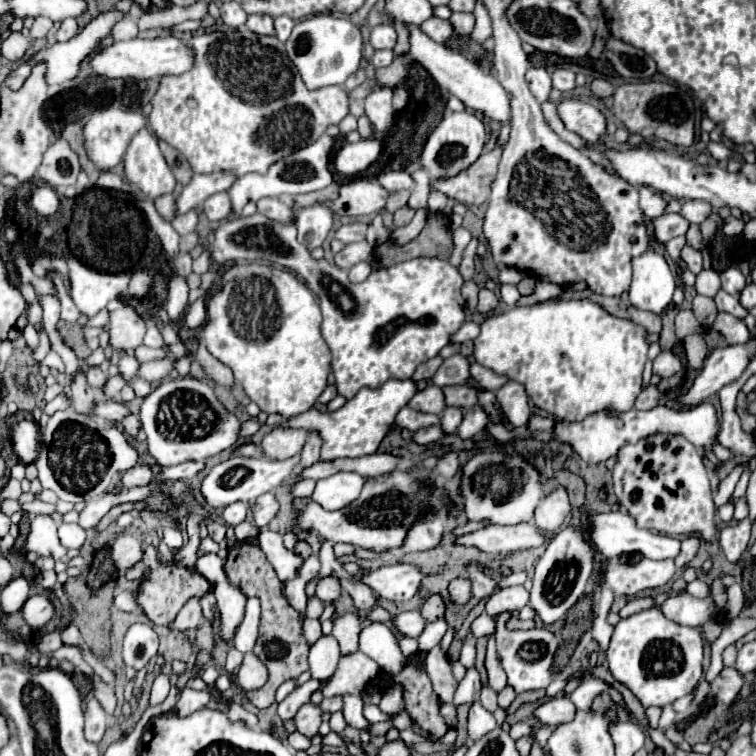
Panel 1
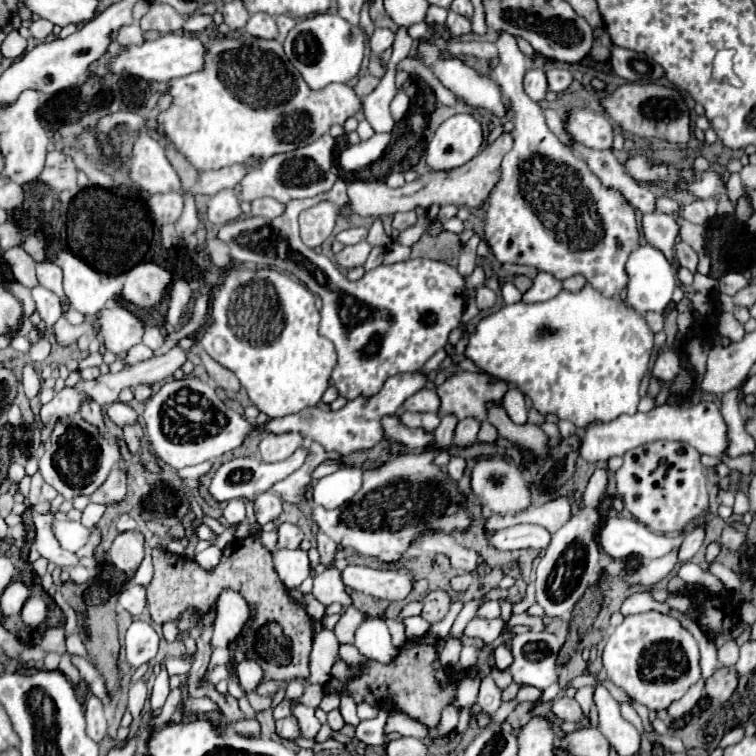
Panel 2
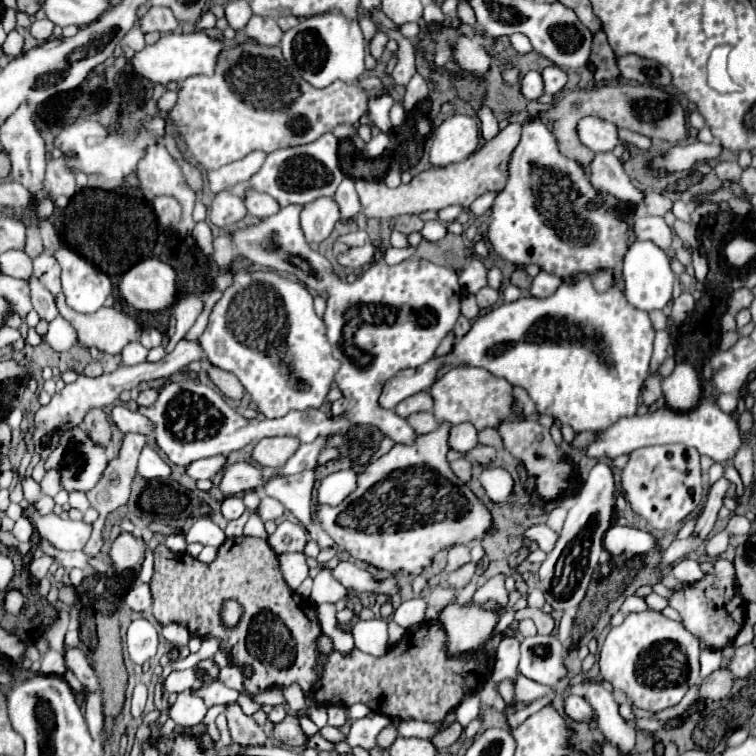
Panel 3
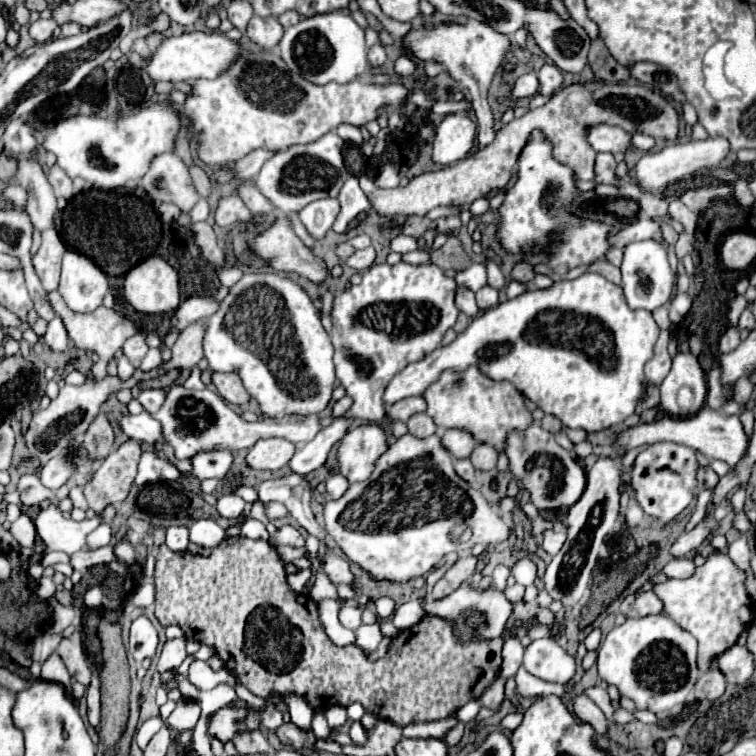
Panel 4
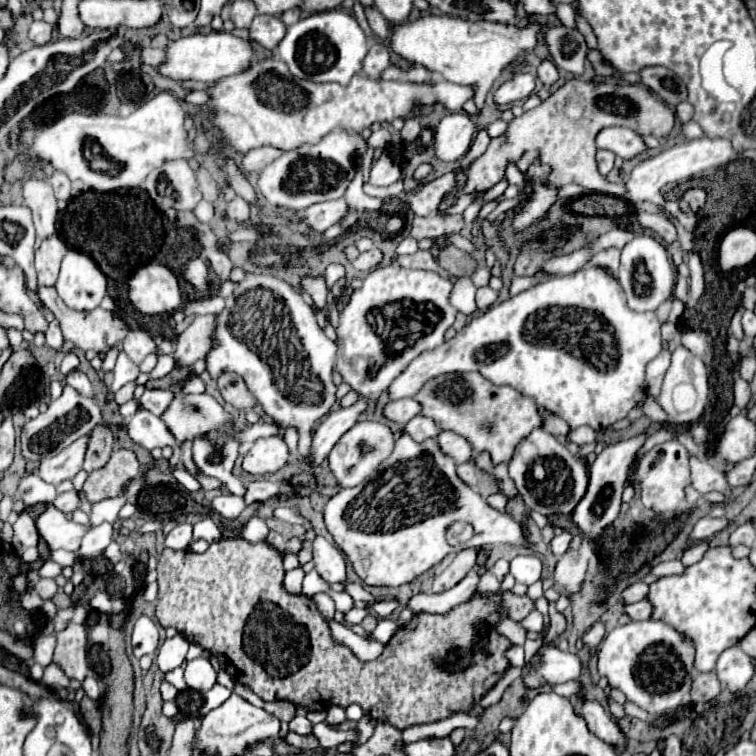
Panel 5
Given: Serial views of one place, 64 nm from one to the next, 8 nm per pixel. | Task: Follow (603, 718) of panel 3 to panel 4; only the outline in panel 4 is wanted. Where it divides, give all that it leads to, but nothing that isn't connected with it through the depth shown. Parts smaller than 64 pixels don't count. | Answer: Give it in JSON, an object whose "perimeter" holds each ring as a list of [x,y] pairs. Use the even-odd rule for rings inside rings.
{"perimeter":[[[592,686],[592,688],[584,690],[584,694],[590,696],[590,700],[594,700],[594,704],[598,704],[598,708],[602,708],[602,714],[606,716],[608,726],[616,722],[616,720],[614,720],[614,706],[612,706],[612,700],[610,700],[606,688],[602,688],[602,686]]]}

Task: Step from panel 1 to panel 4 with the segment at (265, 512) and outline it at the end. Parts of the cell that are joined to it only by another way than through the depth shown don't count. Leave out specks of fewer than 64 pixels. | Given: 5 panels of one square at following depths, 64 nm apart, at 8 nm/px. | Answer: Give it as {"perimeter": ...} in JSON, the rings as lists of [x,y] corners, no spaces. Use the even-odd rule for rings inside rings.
{"perimeter":[[[266,502],[264,506],[266,506],[266,518],[270,518],[270,520],[284,518],[284,516],[288,514],[286,506],[284,506],[284,504],[280,504],[280,502]]]}

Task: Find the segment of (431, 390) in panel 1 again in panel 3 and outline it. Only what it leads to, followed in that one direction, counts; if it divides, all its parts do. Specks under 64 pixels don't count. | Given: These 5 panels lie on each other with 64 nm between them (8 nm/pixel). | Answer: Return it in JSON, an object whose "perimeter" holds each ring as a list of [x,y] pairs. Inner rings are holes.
{"perimeter":[[[418,392],[406,400],[402,400],[394,412],[402,418],[408,418],[410,414],[416,414],[416,412],[426,412],[426,410],[432,410],[434,408],[434,398],[428,394],[428,392]]]}

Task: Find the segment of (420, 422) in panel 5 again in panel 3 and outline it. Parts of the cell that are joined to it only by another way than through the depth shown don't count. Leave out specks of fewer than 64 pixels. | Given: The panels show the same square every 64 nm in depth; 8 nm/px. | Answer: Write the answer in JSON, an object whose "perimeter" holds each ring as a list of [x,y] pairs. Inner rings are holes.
{"perimeter":[[[418,412],[418,414],[410,414],[408,418],[408,424],[418,432],[418,434],[428,434],[432,430],[436,430],[440,424],[438,420],[434,420],[434,414],[432,412]]]}

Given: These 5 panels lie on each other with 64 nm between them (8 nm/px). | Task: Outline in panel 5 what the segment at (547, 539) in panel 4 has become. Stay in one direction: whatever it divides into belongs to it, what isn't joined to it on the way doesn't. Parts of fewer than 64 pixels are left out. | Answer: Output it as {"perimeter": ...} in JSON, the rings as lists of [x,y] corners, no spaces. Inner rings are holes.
{"perimeter":[[[562,532],[562,534],[554,536],[552,542],[550,542],[550,550],[552,550],[552,554],[554,554],[554,556],[564,554],[566,548],[568,548],[568,544],[570,544],[570,540],[572,540],[572,534],[570,534],[570,532]]]}

